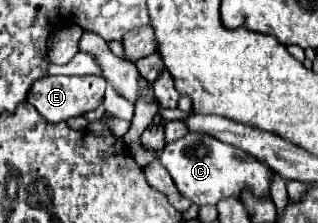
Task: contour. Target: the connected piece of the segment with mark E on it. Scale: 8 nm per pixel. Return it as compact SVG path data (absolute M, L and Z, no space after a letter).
M45 76L33 84L27 100L47 122L65 122L73 116L83 116L85 112L99 108L105 88L107 84L103 76Z

